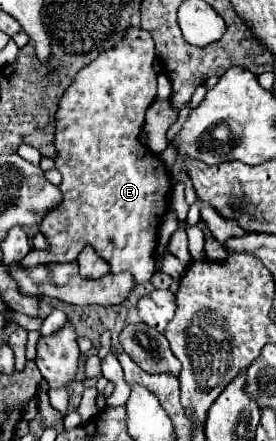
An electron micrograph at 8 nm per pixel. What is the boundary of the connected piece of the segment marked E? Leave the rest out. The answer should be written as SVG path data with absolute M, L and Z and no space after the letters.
M129 27L129 35L125 35L119 47L105 51L75 75L57 111L55 147L59 155L55 159L55 167L63 175L63 181L59 185L63 203L57 211L53 211L53 215L45 217L39 227L39 231L45 233L49 241L49 249L31 251L19 263L21 267L31 269L49 261L75 261L81 249L85 245L91 245L99 253L99 257L103 257L111 265L111 273L129 271L133 273L137 285L151 281L155 273L153 235L157 235L157 227L169 207L171 197L169 171L159 161L159 157L139 141L141 127L145 125L145 111L153 103L157 93L157 73L153 71L153 61L155 47L151 35L141 27Z

